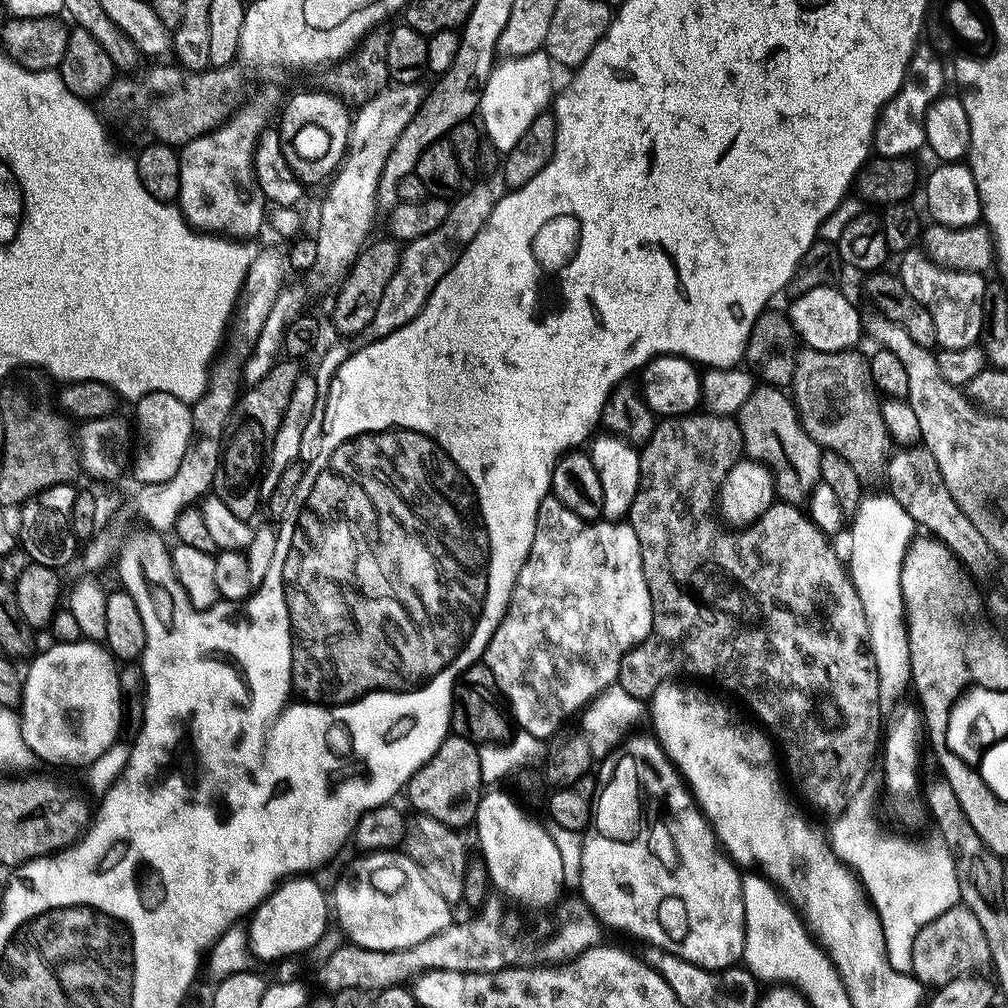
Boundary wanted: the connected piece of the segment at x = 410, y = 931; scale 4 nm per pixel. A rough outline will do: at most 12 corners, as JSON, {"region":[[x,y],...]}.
{"region":[[407,854],[330,892],[353,945],[393,952],[453,923]]}

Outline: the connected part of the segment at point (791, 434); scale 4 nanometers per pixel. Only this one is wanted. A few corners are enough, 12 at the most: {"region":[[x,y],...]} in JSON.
{"region":[[753,387],[739,410],[743,455],[772,473],[774,492],[803,505],[784,444],[806,442],[789,393]]}

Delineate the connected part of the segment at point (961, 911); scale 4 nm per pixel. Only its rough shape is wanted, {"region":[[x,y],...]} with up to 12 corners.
{"region":[[962,902],[914,938],[911,975],[928,990],[987,969],[990,946]]}

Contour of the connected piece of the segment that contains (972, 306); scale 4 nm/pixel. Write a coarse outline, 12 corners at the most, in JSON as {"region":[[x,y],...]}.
{"region":[[919,247],[900,281],[934,318],[940,348],[977,343],[985,277],[952,272]]}

